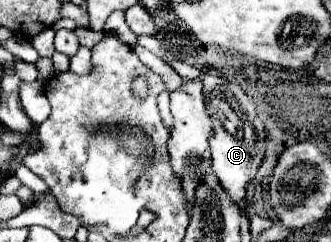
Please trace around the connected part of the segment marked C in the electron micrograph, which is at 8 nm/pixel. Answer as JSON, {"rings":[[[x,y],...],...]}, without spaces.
{"rings":[[[209,73],[201,75],[205,83],[205,107],[213,123],[213,139],[211,139],[211,157],[213,157],[213,173],[219,179],[219,183],[225,187],[225,191],[231,195],[233,201],[241,205],[243,211],[243,199],[247,183],[257,175],[257,167],[265,155],[265,127],[257,115],[257,109],[253,101],[243,93],[243,89],[223,77],[215,77]]]}

